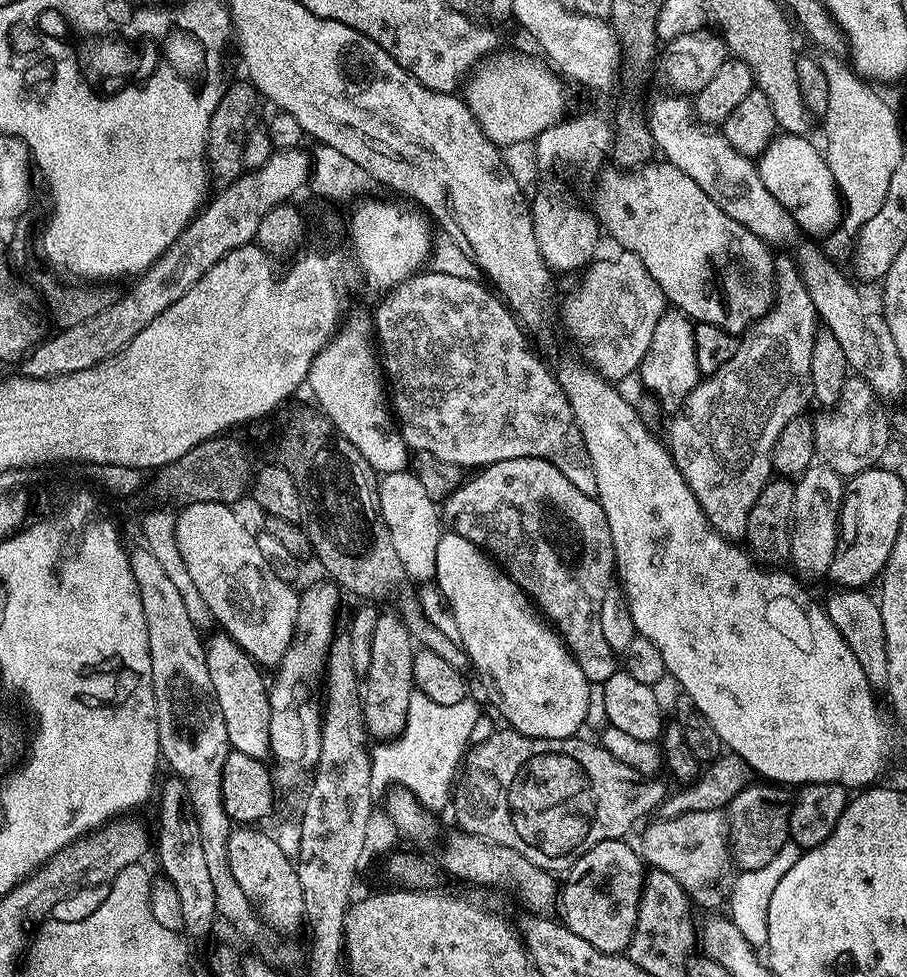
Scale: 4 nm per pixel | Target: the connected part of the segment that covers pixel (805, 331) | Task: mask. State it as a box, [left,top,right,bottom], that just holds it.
[666,267,817,542]

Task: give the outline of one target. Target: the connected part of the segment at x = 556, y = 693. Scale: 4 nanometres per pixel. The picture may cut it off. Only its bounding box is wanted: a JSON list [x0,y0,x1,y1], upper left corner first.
[435,530,593,738]

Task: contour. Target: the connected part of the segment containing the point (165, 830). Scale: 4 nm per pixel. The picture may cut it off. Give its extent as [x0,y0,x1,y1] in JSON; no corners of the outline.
[158,776,218,938]

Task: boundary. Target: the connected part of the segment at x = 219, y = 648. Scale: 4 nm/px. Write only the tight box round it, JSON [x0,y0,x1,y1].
[205,634,271,759]

